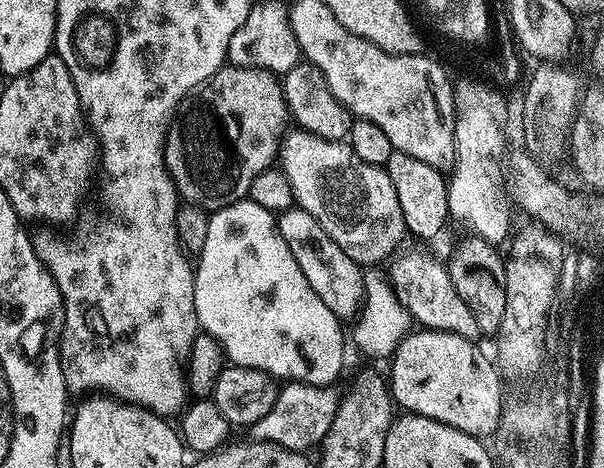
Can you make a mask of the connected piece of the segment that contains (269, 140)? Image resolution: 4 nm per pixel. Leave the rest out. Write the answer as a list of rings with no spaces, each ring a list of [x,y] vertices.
[[[227,63],[211,75],[209,81],[198,86],[193,93],[187,93],[183,101],[174,110],[174,116],[170,122],[170,129],[166,132],[166,166],[170,172],[170,178],[178,189],[178,196],[182,201],[191,201],[207,211],[221,209],[223,205],[231,205],[243,200],[249,194],[252,187],[252,179],[260,175],[260,171],[271,168],[275,164],[280,153],[280,146],[288,126],[286,121],[291,120],[290,108],[286,106],[286,96],[282,90],[282,82],[279,74],[270,73],[266,69],[253,69],[247,65]]]

